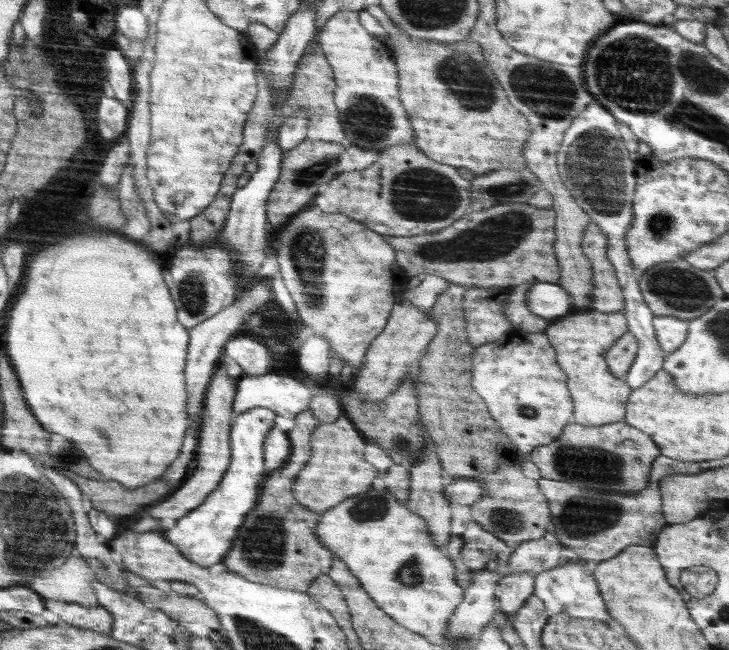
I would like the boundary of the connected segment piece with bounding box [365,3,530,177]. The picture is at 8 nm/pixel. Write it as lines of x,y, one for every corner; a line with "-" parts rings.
366,4
366,10
374,18
380,22
380,25
384,27
386,33
388,33
388,38
390,40
389,48
392,51
392,57
396,66
398,67
398,88
400,92
398,92
398,96
400,97
400,103
404,105
404,109
406,109
406,113
408,113
408,119
410,119
410,125
412,125
412,135
414,135
414,144
420,149
428,158
435,160
436,162
446,164
447,166
456,168
457,170
460,168
467,169
471,171
475,177
486,175
488,172
501,170
501,169
511,169
511,170
523,170
527,168
526,157
522,155
524,152
524,144
528,142
528,136
530,136
530,125
528,125
528,119
508,100
502,85
498,82
498,79
494,76
492,69
486,63
486,59
484,59
484,55
482,55
482,49
480,49
480,45
476,43
476,41
471,40
469,35
465,40
460,40
458,42
453,43
439,43
434,41
413,41
409,36
407,36
404,32
400,31
400,28
397,28
397,25
394,24
394,21
386,15
386,13
382,10
382,7
378,4

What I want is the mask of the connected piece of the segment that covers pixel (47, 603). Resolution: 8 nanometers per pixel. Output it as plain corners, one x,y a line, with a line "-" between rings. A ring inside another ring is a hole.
44,599
44,606
72,626
88,628
100,634
109,634
112,630
112,614
104,607
84,606
81,604
70,604
68,602
56,602
52,599

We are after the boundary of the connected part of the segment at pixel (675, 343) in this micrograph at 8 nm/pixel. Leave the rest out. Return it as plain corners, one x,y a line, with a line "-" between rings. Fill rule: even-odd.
655,315
652,324
656,331
656,341
665,355
684,344
688,332
688,320
680,320
672,315

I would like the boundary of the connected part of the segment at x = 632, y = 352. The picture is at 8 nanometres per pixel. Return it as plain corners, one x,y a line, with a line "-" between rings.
626,332
604,354
604,359
608,363
611,374
619,377
620,380
630,371
630,367
636,358
637,342
638,340
636,340
636,336
632,332

